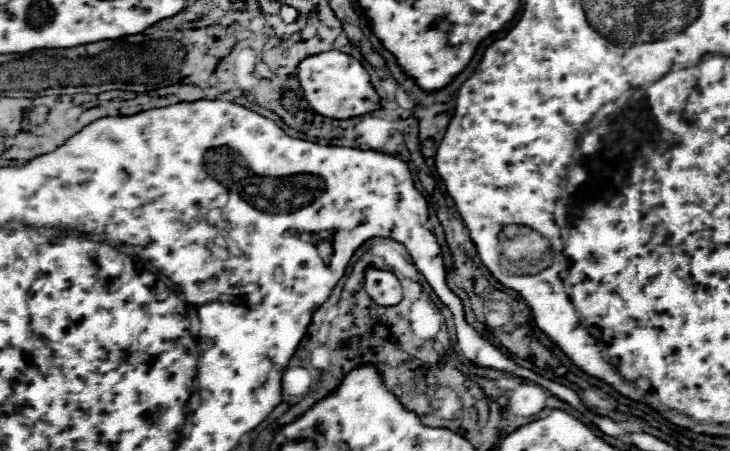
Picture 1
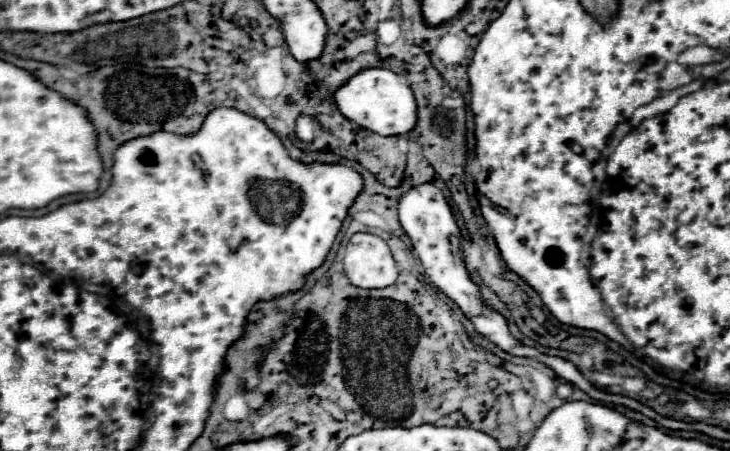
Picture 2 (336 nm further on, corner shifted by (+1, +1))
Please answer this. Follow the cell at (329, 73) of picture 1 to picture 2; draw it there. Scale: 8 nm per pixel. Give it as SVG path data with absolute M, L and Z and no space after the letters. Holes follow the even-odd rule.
M387 68L359 70L355 76L351 76L351 80L347 80L335 90L333 98L339 112L345 118L381 136L405 134L415 126L415 120L417 120L417 104L415 104L411 86L405 82L405 78L401 78L399 74Z

